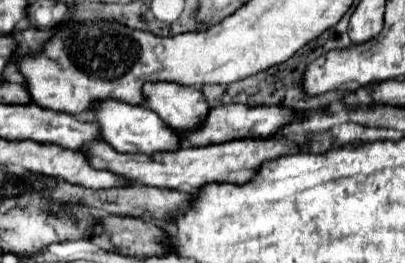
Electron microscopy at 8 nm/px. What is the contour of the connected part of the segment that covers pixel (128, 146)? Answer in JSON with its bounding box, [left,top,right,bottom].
[91,103,181,155]

